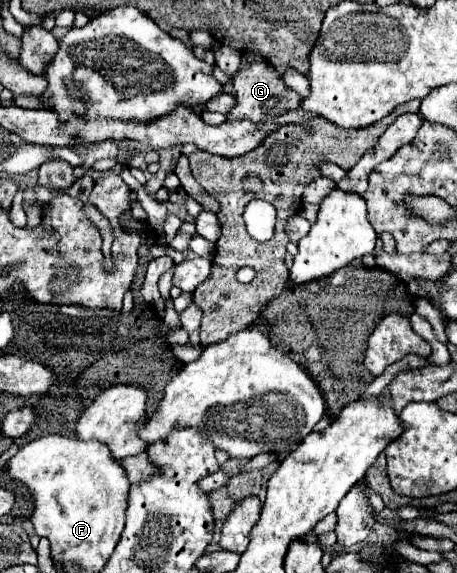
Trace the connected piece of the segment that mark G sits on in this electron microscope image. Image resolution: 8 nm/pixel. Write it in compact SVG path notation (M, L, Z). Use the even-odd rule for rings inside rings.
M251 63L247 69L241 69L235 77L233 77L233 91L235 91L235 99L237 103L233 105L231 113L227 113L227 121L231 121L233 117L249 117L251 121L269 121L269 117L277 117L281 113L287 113L289 109L297 109L299 107L299 93L295 93L293 89L289 89L279 73L273 69L273 65L269 63Z

